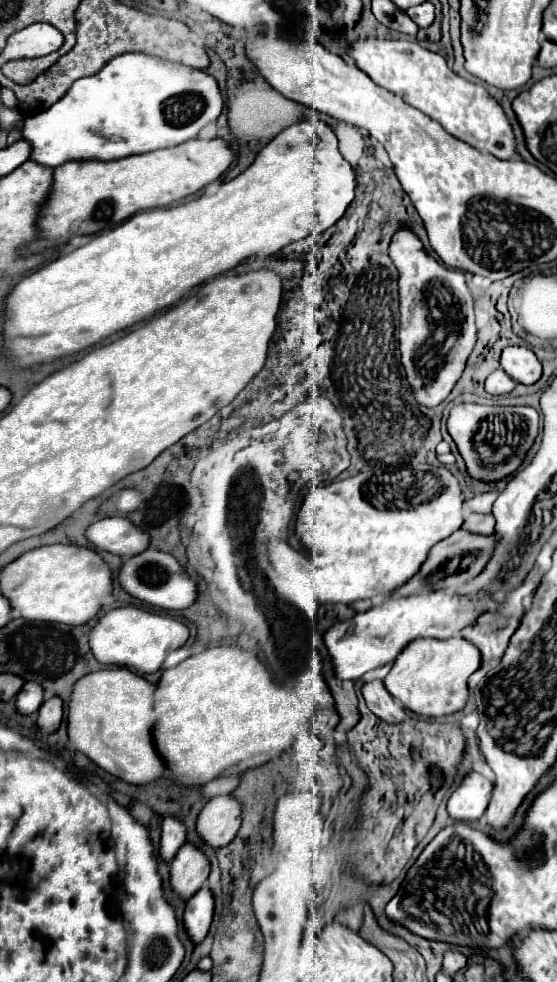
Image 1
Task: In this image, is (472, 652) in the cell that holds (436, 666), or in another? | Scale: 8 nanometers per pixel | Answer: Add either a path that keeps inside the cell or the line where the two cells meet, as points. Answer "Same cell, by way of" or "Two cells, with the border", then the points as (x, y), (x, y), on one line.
Same cell, by way of (441, 669)

